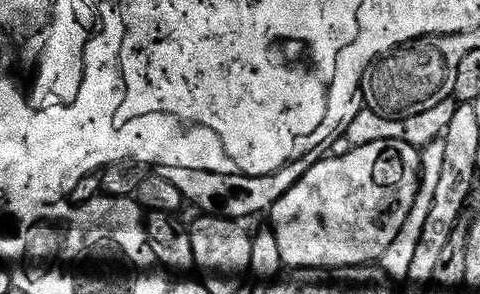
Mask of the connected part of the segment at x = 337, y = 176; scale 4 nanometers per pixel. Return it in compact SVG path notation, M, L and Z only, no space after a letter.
M381 139L372 141L368 145L350 147L343 155L334 155L331 159L319 158L318 163L312 165L312 169L308 169L308 173L304 173L304 177L300 177L300 181L296 181L296 185L292 185L292 189L288 189L288 193L284 193L282 199L277 199L268 212L271 223L269 226L272 228L274 236L280 241L280 257L283 264L290 269L299 267L364 267L377 264L381 260L382 254L388 249L388 245L392 245L392 241L396 241L400 229L404 229L404 221L408 221L408 213L412 213L412 205L416 201L418 186L421 183L422 156L419 148L415 147L413 143L407 143L405 139Z

